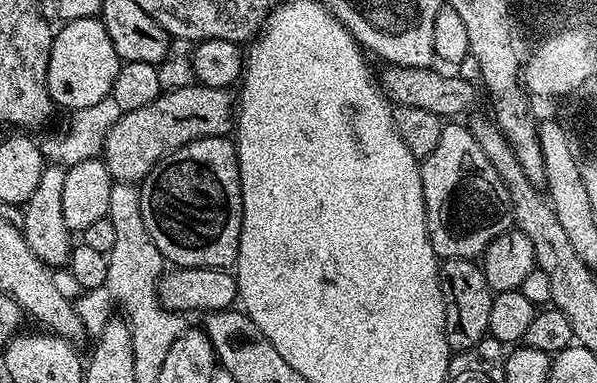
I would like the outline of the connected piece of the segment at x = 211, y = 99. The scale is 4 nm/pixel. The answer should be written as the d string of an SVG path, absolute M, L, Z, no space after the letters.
M195 81L189 87L163 91L152 105L144 105L144 109L119 114L101 144L101 154L111 180L137 184L168 153L204 137L229 136L235 127L235 92L225 87L205 87Z

